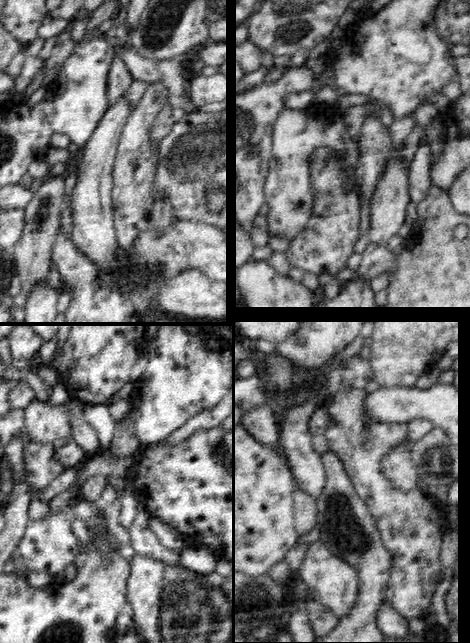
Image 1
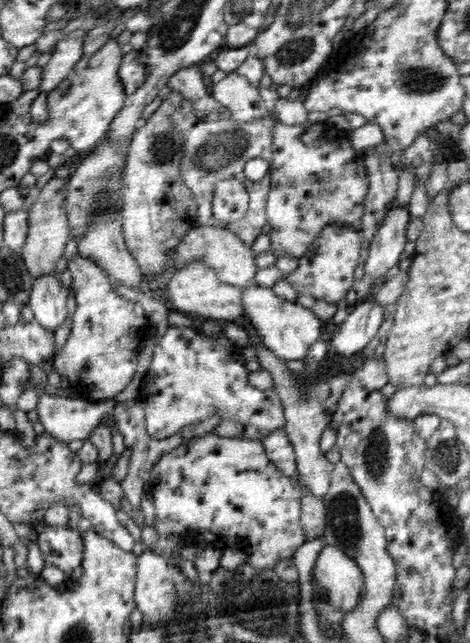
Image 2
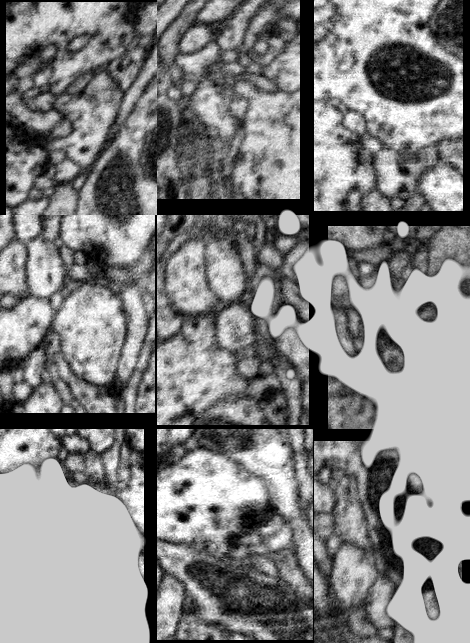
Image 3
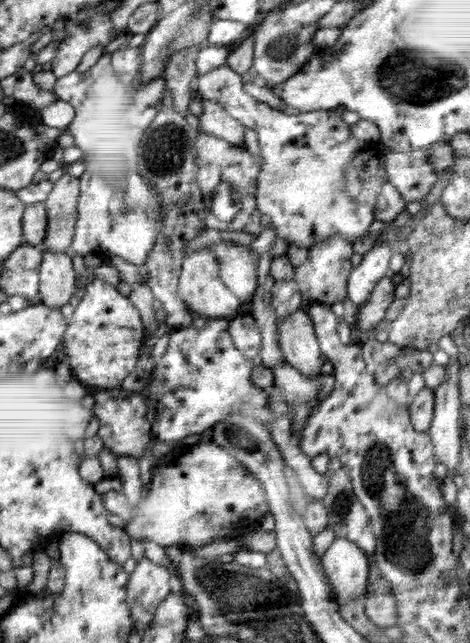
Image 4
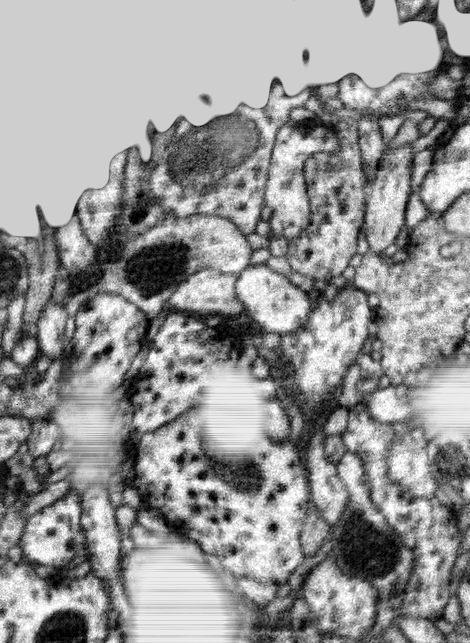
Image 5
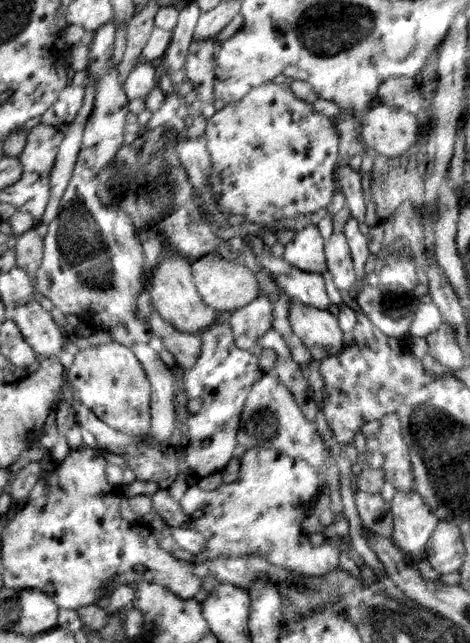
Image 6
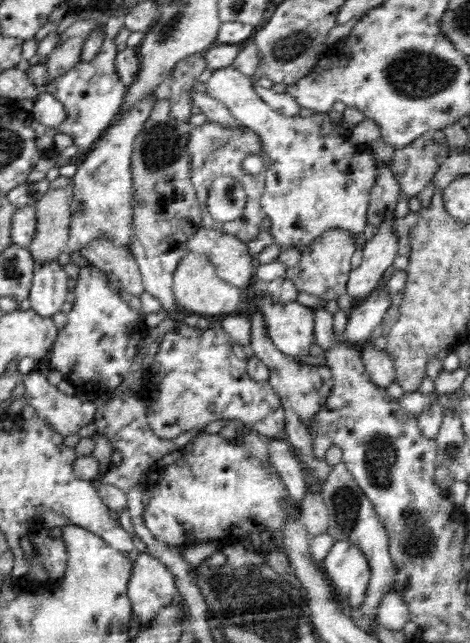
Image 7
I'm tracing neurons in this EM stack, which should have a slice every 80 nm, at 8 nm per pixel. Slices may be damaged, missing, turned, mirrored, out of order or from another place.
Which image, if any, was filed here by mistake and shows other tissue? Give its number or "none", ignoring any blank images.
none

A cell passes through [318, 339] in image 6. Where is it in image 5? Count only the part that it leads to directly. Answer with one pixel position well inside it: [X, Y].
[272, 300]

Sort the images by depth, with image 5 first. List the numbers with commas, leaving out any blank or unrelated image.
5, 1, 2, 7, 4, 3, 6

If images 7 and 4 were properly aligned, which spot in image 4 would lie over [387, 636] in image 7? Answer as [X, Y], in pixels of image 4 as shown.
[379, 638]

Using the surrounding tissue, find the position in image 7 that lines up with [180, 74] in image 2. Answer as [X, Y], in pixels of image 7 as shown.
[172, 71]

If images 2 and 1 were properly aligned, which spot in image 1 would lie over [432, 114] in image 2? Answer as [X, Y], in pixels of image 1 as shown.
[431, 94]

